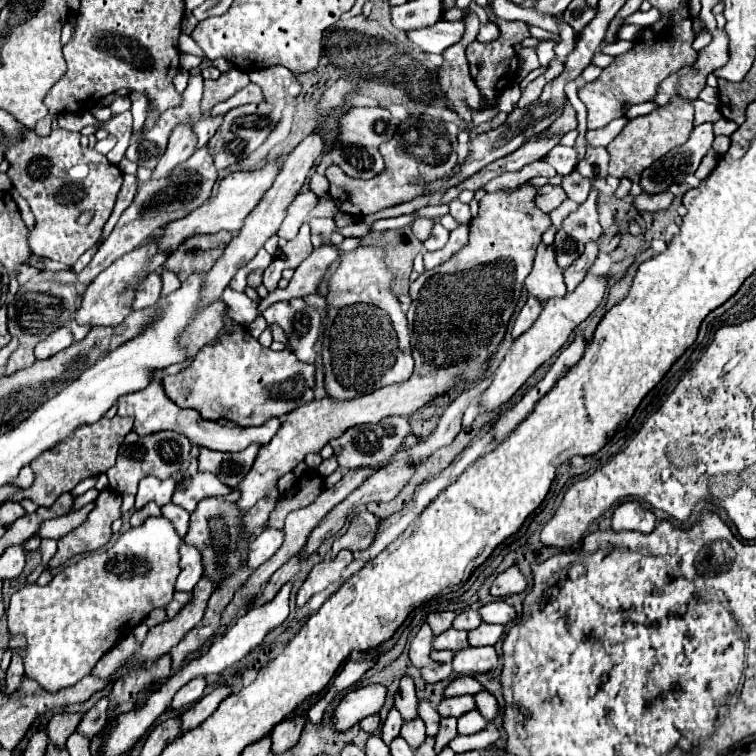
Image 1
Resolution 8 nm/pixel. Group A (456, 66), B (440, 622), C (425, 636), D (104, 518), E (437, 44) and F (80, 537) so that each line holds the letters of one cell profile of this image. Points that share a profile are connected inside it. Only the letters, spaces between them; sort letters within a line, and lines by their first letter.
A
B
C
D F
E

